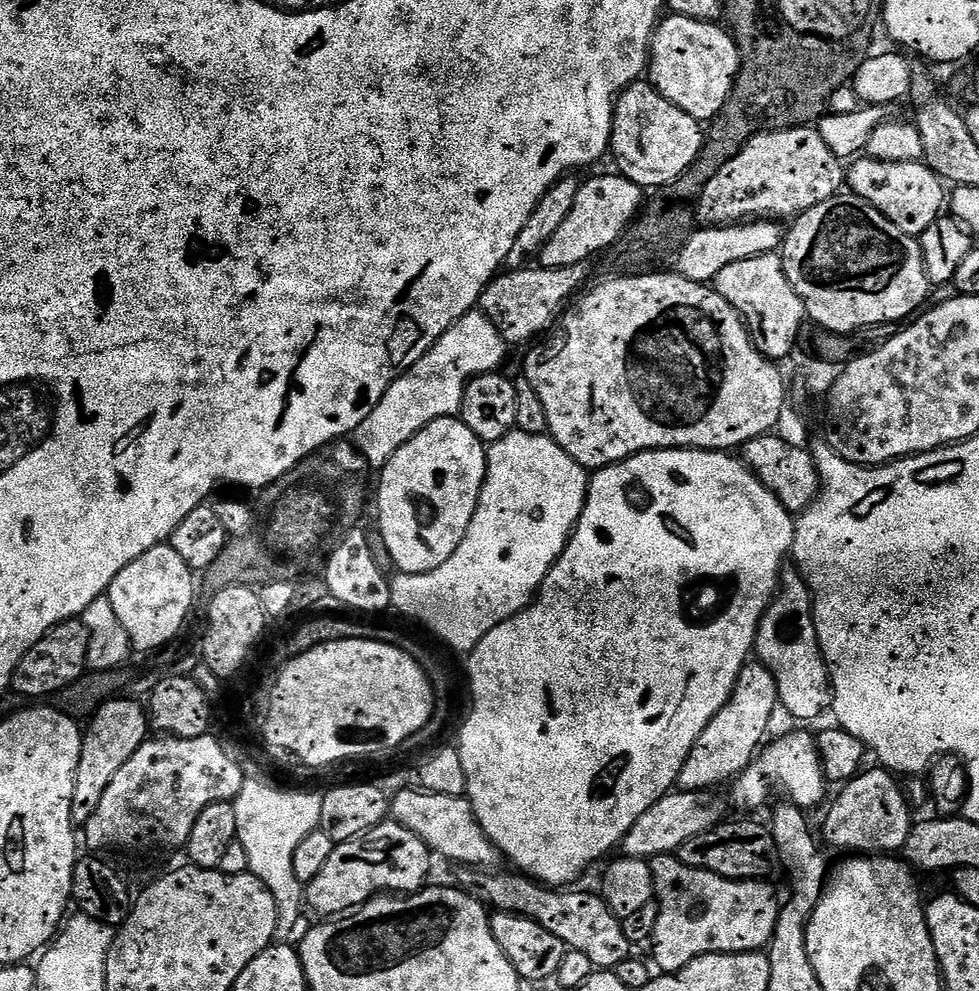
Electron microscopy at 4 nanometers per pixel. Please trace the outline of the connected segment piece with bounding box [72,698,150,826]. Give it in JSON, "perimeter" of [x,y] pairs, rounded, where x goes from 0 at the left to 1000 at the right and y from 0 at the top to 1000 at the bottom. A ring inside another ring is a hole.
{"perimeter":[[[127,705],[109,706],[99,716],[98,721],[93,724],[89,732],[91,735],[88,735],[82,748],[82,768],[76,785],[74,806],[74,829],[79,834],[92,829],[92,821],[100,817],[116,781],[121,781],[133,761],[137,761],[137,757],[141,757],[141,753],[145,753],[147,748],[152,746],[153,723],[148,711],[146,714],[139,706]]]}

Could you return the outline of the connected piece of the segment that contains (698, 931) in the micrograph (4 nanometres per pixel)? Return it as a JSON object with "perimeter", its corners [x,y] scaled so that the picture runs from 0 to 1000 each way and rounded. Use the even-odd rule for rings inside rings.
{"perimeter":[[[691,862],[669,865],[665,874],[673,924],[664,958],[667,974],[675,982],[689,983],[715,965],[777,960],[784,955],[799,911],[784,890],[737,886],[701,874]]]}

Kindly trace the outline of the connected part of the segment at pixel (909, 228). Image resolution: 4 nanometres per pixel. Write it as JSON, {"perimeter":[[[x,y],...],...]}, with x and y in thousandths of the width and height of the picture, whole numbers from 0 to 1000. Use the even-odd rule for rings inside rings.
{"perimeter":[[[874,159],[865,171],[864,186],[869,197],[878,198],[885,204],[889,204],[889,208],[896,210],[905,220],[909,220],[909,224],[913,224],[917,232],[937,240],[951,226],[961,221],[960,209],[963,206],[965,209],[966,206],[965,187],[947,165],[939,161],[901,163],[890,159]]]}

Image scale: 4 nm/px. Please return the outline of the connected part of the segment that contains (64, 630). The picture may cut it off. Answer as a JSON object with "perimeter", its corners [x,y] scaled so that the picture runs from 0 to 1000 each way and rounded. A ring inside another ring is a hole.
{"perimeter":[[[79,624],[63,628],[51,637],[32,654],[22,664],[12,682],[13,699],[21,703],[49,702],[56,703],[67,692],[72,692],[80,683],[87,681],[90,674],[90,653],[92,640],[88,636],[85,625]]]}

